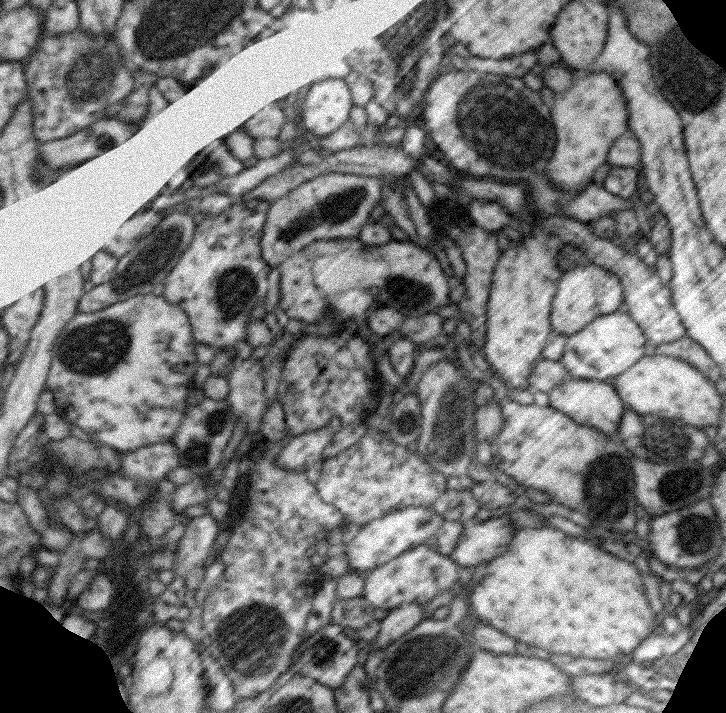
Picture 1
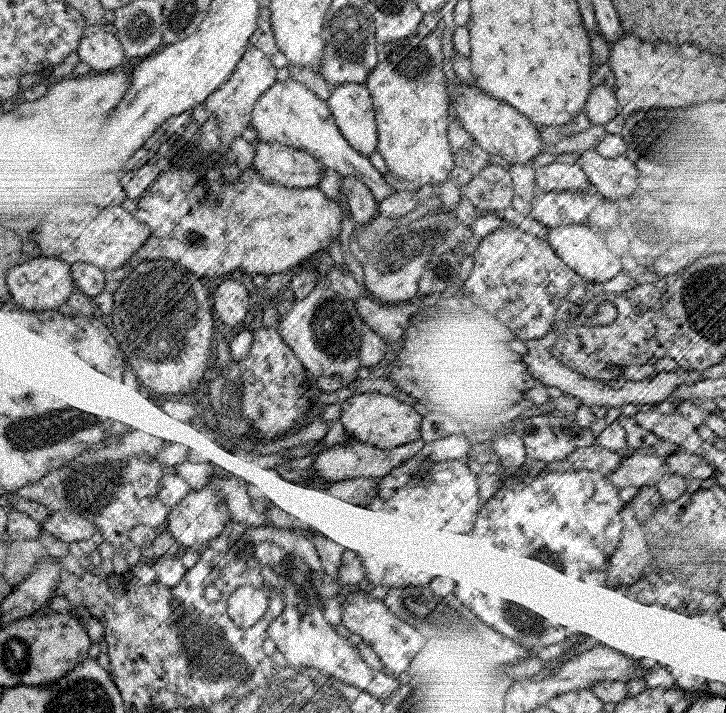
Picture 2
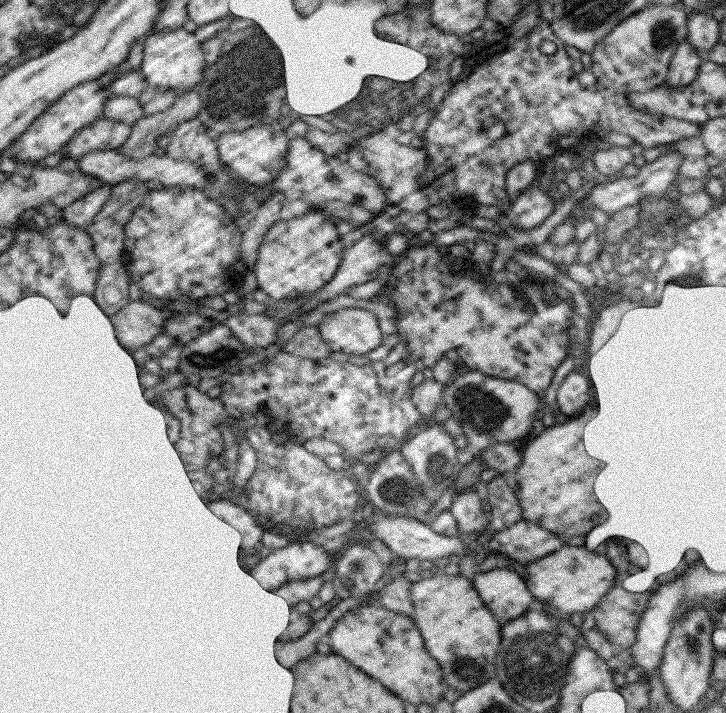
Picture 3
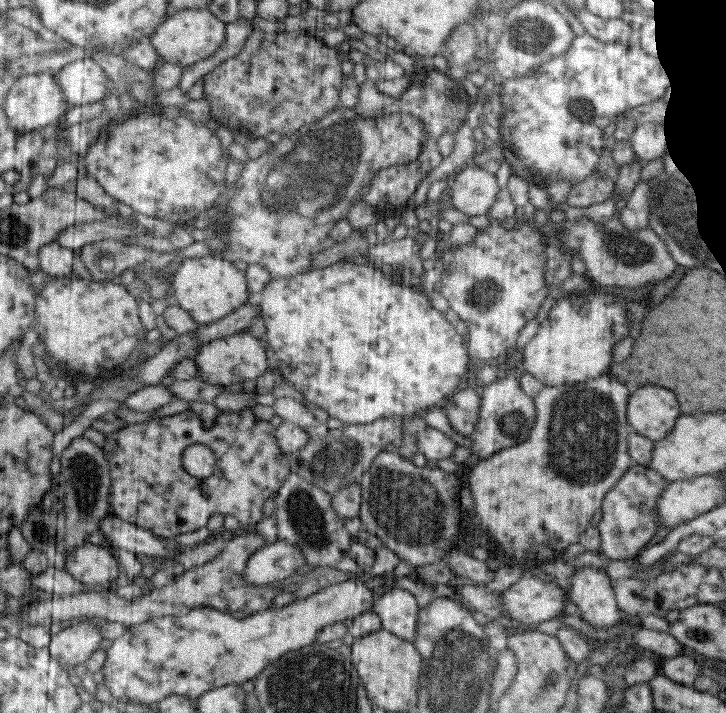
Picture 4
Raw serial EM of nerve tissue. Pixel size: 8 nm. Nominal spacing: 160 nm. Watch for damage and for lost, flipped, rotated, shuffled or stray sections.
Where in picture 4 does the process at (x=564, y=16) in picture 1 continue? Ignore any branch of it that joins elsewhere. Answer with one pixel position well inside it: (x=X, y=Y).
(x=651, y=410)

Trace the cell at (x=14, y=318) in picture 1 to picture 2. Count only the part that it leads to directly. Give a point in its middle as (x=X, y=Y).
(x=602, y=661)

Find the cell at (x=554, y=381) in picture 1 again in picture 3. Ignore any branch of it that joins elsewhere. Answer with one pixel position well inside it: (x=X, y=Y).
(x=466, y=510)

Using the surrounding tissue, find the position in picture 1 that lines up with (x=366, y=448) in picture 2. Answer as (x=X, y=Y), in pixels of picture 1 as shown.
(x=292, y=249)

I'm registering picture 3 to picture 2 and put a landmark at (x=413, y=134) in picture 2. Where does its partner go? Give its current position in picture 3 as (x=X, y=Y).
(x=433, y=603)

